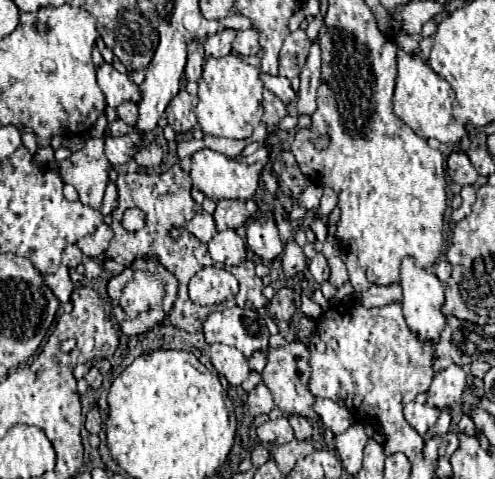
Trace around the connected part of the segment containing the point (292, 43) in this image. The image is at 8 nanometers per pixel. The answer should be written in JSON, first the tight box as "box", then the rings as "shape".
{"box":[280,30,310,80],"shape":[[[296,30],[292,32],[280,50],[280,76],[286,76],[288,80],[296,78],[306,62],[310,50],[310,38],[306,36],[304,30]]]}

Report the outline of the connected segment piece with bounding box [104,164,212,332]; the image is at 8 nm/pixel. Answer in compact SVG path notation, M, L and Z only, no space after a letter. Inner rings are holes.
M178 164L168 168L166 172L126 172L120 174L116 180L118 186L118 206L112 212L112 230L114 230L114 238L108 246L108 250L104 252L108 258L112 258L114 262L122 264L122 266L130 266L134 258L138 258L140 254L148 254L148 256L156 256L180 282L178 288L178 298L174 302L174 308L168 316L170 324L176 328L182 328L186 332L198 332L204 326L206 316L212 312L210 306L198 306L194 302L190 302L188 298L188 280L206 264L210 264L210 254L204 242L200 242L194 234L190 234L186 230L186 222L192 220L194 214L202 212L202 206L194 202L194 198L190 196L190 188L192 188L192 178L188 172L184 172ZM138 206L144 214L146 214L146 226L138 232L128 232L122 228L120 220L124 210ZM176 228L180 230L178 238L170 236L170 230Z

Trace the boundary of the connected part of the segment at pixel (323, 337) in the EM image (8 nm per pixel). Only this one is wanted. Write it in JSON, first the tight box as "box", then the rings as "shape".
{"box":[308,300,432,458],"shape":[[[358,300],[344,302],[340,306],[332,306],[318,320],[318,332],[308,344],[310,350],[310,366],[312,366],[312,394],[320,398],[330,398],[344,408],[350,410],[354,420],[362,420],[364,416],[372,416],[376,426],[382,426],[386,432],[384,454],[402,452],[408,458],[418,454],[424,448],[422,436],[406,422],[402,408],[412,402],[420,392],[426,392],[432,382],[432,346],[420,342],[416,334],[408,330],[408,324],[402,316],[400,304],[390,304],[382,308],[364,308]]]}

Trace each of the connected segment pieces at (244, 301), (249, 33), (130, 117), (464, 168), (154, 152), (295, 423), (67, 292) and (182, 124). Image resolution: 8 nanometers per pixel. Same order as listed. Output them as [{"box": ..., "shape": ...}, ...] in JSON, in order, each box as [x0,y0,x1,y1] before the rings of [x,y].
[{"box":[234,260,268,310],"shape":[[[246,260],[240,266],[234,266],[234,276],[240,282],[240,292],[236,294],[234,302],[240,308],[250,308],[250,310],[258,310],[268,306],[268,298],[262,294],[262,280],[254,274],[254,262]]]},{"box":[232,30,260,56],"shape":[[[240,30],[232,44],[232,50],[240,56],[256,56],[260,50],[258,32],[256,30]]]},{"box":[116,102,138,126],"shape":[[[122,102],[118,108],[116,108],[116,114],[120,120],[124,120],[128,126],[134,126],[136,124],[136,118],[138,118],[138,106],[134,102]]]},{"box":[446,152,478,186],"shape":[[[452,152],[446,160],[446,172],[448,176],[458,182],[460,186],[466,186],[466,184],[474,184],[478,174],[470,162],[470,158],[464,154],[464,152]]]},{"box":[134,142,162,168],"shape":[[[154,142],[146,144],[146,146],[142,146],[138,150],[134,160],[142,168],[160,168],[160,164],[162,164],[162,148],[158,144],[154,144]]]},{"box":[290,416,312,440],"shape":[[[290,416],[290,424],[292,424],[292,428],[294,428],[296,440],[310,440],[310,436],[312,436],[312,424],[310,424],[308,418]]]},{"box":[44,266,74,304],"shape":[[[60,266],[56,274],[44,276],[44,284],[54,292],[54,296],[56,296],[62,304],[70,302],[74,283],[70,280],[70,276],[68,276],[68,268],[66,268],[66,266]]]},{"box":[166,88,196,134],"shape":[[[184,88],[180,90],[180,94],[168,104],[166,108],[166,118],[168,118],[168,124],[184,134],[184,132],[190,132],[194,126],[196,126],[196,114],[194,114],[194,104],[196,104],[196,98],[190,96]]]}]

